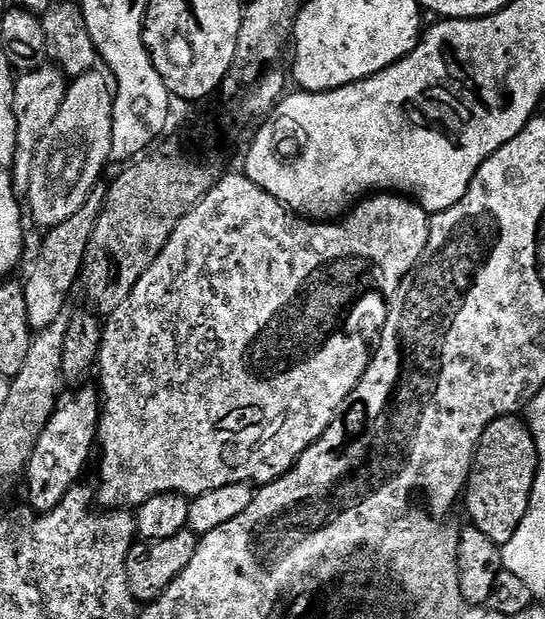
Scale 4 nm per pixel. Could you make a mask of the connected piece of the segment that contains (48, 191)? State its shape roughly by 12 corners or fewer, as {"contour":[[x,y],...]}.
{"contour":[[113,81],[68,83],[37,142],[25,204],[73,218],[111,160]]}

